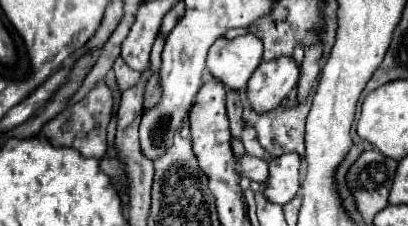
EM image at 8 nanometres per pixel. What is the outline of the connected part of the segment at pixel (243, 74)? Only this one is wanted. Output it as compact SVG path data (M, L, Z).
M248 33L242 37L234 37L234 39L220 37L218 41L214 41L214 45L208 51L208 63L206 65L208 65L210 73L214 77L218 77L226 87L244 91L250 75L254 73L254 69L260 61L262 61L262 41L254 33Z

